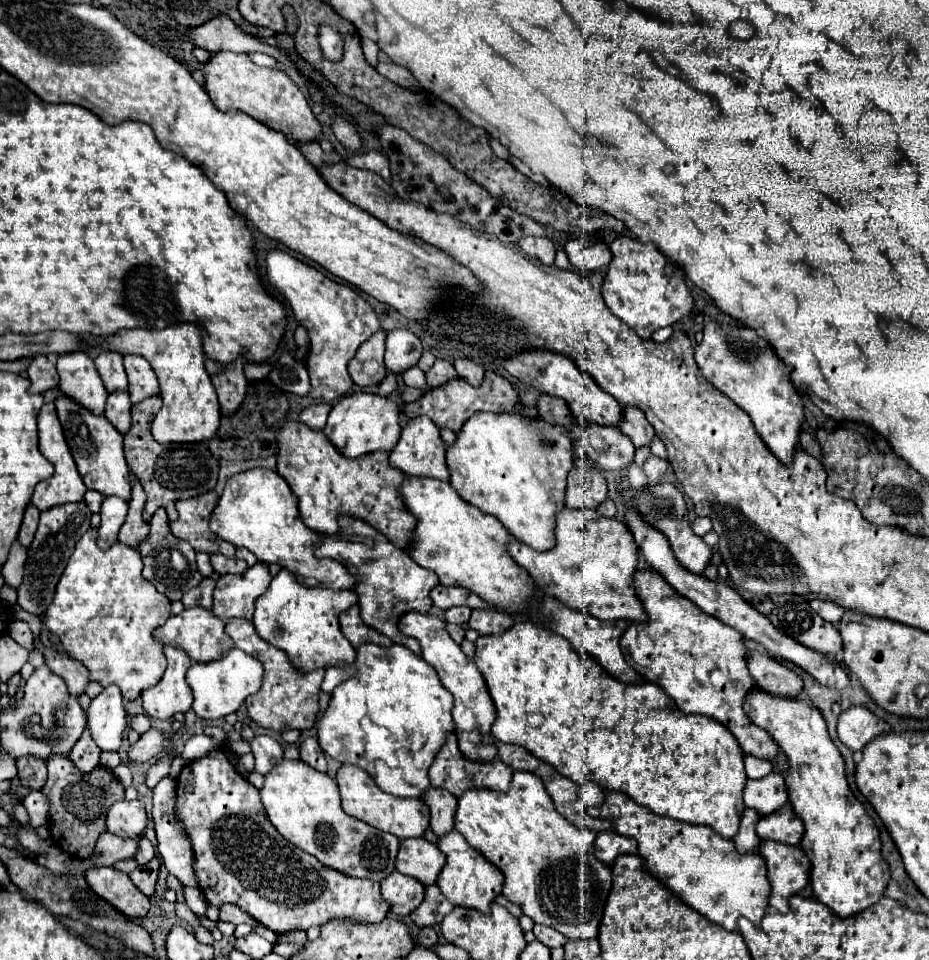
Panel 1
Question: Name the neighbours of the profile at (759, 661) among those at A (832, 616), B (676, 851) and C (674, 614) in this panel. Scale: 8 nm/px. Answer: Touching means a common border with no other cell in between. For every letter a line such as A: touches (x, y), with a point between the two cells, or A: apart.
A: apart
B: apart
C: touches (748, 669)

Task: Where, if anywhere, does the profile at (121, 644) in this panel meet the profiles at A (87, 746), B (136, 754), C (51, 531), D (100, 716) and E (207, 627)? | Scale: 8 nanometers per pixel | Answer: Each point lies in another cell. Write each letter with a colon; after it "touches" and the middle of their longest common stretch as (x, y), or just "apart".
A: apart
B: apart
C: touches (63, 571)
D: touches (119, 690)
E: touches (156, 629)

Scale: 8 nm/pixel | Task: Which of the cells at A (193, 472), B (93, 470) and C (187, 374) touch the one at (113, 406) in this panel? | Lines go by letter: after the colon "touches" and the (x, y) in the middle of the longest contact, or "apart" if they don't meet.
A: touches (130, 421)
B: touches (112, 425)
C: apart

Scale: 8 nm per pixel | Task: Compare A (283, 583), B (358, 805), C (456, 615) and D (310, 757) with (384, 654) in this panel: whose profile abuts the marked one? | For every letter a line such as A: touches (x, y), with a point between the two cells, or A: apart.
A: touches (354, 661)
B: touches (377, 784)
C: apart
D: touches (322, 749)

